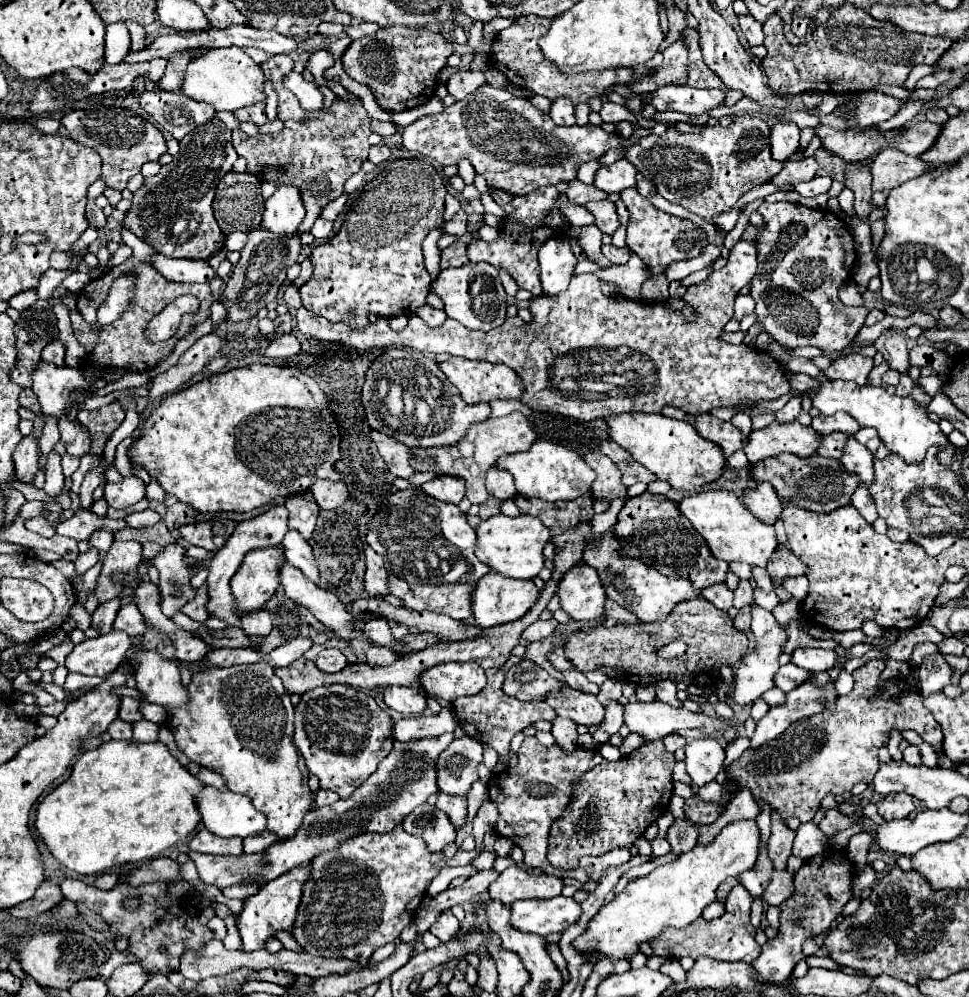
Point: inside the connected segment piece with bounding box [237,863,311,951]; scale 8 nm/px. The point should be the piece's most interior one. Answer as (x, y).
(274, 907)

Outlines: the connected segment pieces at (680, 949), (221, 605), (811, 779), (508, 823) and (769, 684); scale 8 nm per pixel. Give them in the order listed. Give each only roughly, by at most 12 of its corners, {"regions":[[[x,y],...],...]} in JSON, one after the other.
{"regions":[[[735,885],[717,919],[663,929],[649,941],[667,959],[759,957],[753,897]],[[283,505],[237,523],[209,563],[209,613],[239,625],[229,579],[247,551],[277,545]],[[855,671],[833,709],[747,749],[727,779],[783,819],[873,781],[893,729],[943,741],[907,679]],[[525,737],[489,781],[495,831],[549,875],[549,829],[597,749]],[[753,607],[753,653],[735,671],[731,699],[751,705],[775,687],[785,629]]]}

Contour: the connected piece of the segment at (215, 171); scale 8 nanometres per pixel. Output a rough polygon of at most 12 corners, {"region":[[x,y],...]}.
{"region":[[217,117],[135,191],[123,225],[157,253],[225,245],[211,203],[233,169]]}

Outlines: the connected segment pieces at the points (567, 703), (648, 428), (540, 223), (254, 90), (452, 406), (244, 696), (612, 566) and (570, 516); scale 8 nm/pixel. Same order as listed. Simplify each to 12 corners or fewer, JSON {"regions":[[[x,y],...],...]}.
{"regions":[[[569,685],[545,701],[559,717],[581,725],[601,723],[605,709],[595,695]],[[609,417],[611,439],[673,489],[719,479],[725,455],[687,421]],[[557,187],[513,197],[497,241],[475,239],[469,261],[505,267],[541,295],[537,249],[565,215]],[[239,47],[211,49],[183,93],[215,111],[265,99],[261,67]],[[359,353],[371,429],[445,447],[491,417],[433,355]],[[205,657],[179,749],[283,839],[313,809],[273,667]],[[613,529],[589,537],[583,561],[609,599],[645,623],[665,621],[699,597],[669,579],[621,555]],[[515,495],[525,515],[535,515],[557,535],[593,519],[593,497],[543,501]]]}

